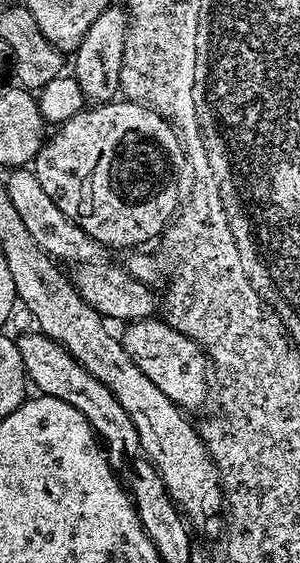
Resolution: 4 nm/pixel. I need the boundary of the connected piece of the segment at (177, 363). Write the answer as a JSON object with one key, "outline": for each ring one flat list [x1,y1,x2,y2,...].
{"outline":[[157,316,147,317,144,321,136,321,125,326,126,334,120,340,126,352,135,361,144,375,172,399,172,403,183,411,202,409,206,405,206,396,210,393,210,381,206,378,208,358,205,351,186,333,181,333,166,324]]}

